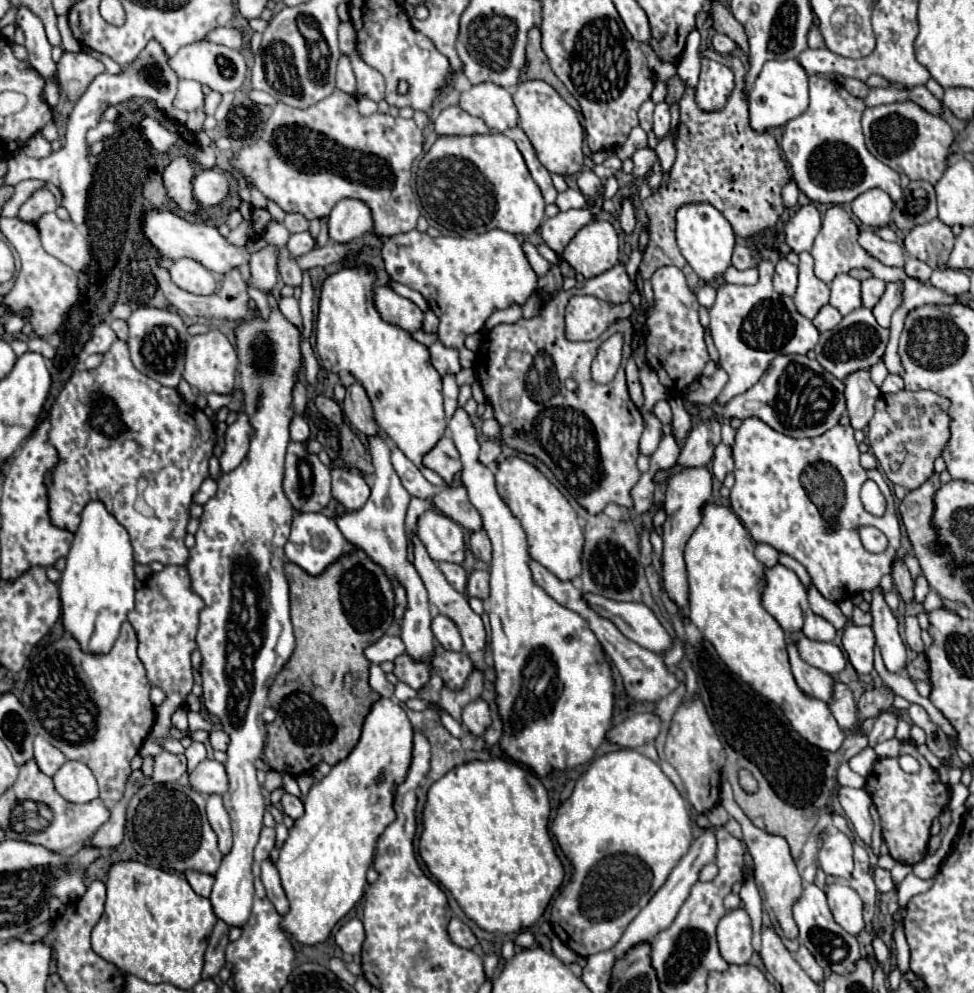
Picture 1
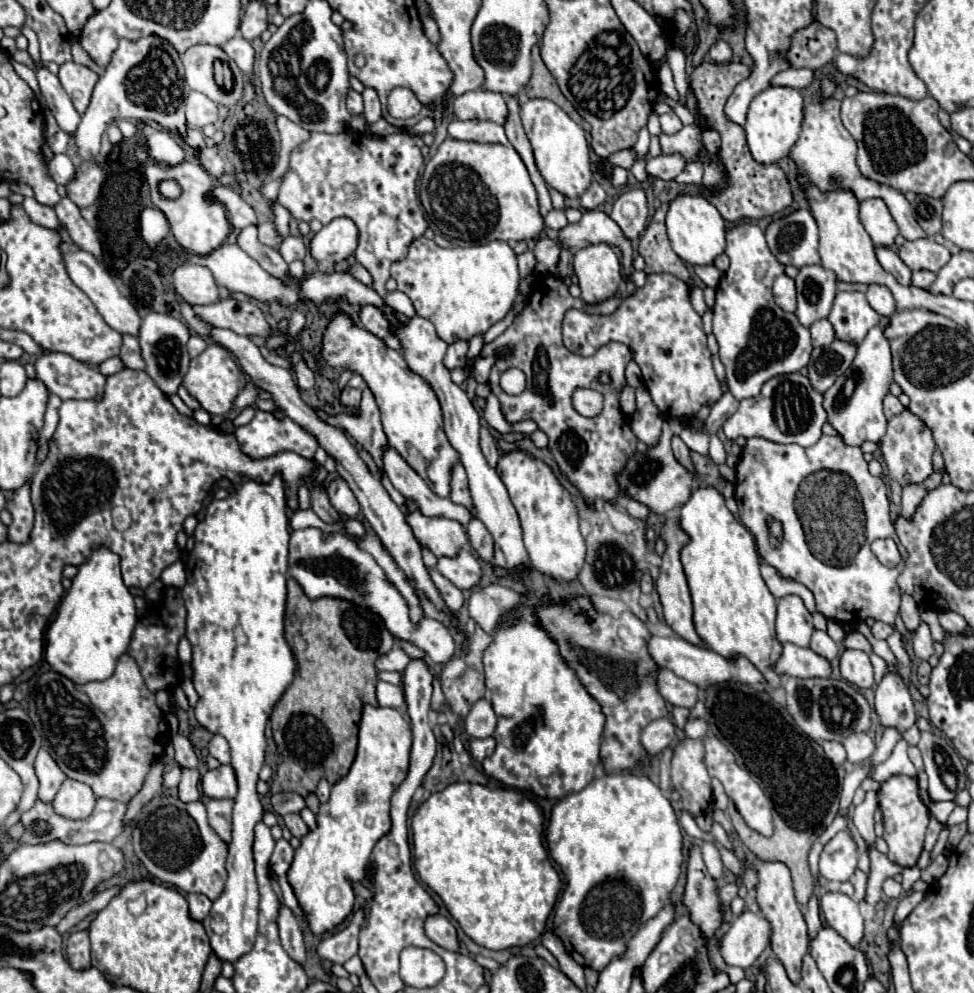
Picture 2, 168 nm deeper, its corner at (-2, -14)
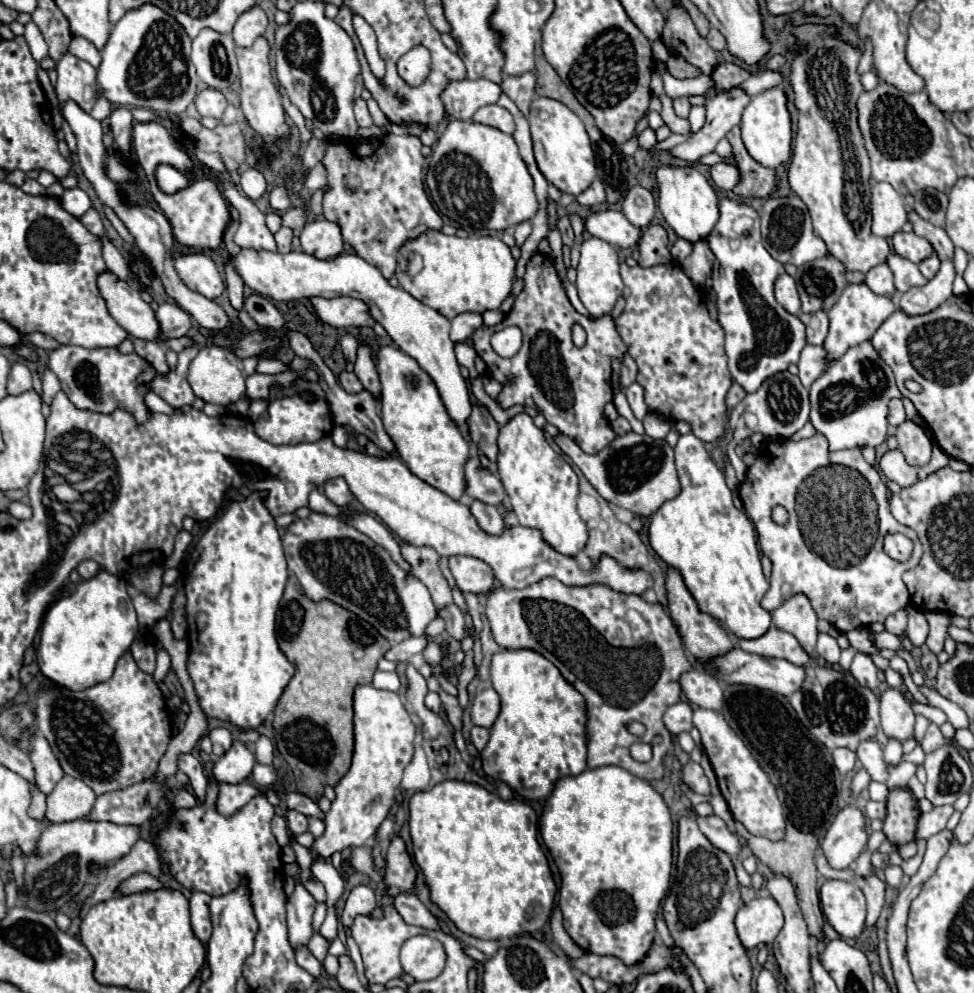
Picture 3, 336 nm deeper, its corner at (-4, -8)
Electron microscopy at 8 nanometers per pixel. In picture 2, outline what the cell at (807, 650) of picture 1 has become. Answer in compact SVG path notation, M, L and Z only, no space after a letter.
M784 644L784 652L776 662L776 670L786 676L796 678L830 678L832 666L826 658L818 656L810 648L800 648L796 644Z

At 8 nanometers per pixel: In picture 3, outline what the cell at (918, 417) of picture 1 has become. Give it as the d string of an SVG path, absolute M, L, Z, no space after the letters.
M906 420L896 428L896 438L898 438L898 448L906 456L908 464L924 466L930 460L932 442L918 424Z

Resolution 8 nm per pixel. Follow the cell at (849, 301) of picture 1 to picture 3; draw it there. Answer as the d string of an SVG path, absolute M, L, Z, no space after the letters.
M864 282L862 284L848 284L836 306L828 312L830 318L830 332L824 340L824 350L828 352L828 366L834 364L848 348L858 346L864 340L870 340L878 326L896 310L896 304L890 296L874 294Z

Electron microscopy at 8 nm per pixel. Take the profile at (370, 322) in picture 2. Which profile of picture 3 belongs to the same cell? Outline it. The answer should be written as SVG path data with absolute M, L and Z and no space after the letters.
M338 296L338 298L308 298L312 308L316 310L318 318L334 328L348 328L348 326L374 326L368 306L350 296Z

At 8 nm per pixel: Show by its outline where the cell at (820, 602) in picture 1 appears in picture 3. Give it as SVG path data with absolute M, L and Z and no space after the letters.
M884 630L884 632L876 634L876 646L878 646L878 648L890 648L890 650L898 652L898 650L902 648L902 640L900 640L896 634Z

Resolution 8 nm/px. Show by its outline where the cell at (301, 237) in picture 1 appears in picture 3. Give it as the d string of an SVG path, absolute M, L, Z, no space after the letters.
M282 226L282 228L274 234L274 240L276 240L278 252L286 254L286 252L290 252L290 250L292 250L292 248L290 248L290 242L292 242L292 230L290 230L290 228Z

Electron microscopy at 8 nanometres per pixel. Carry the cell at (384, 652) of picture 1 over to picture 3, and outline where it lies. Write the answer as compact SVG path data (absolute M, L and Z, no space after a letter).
M424 636L420 638L408 638L404 642L398 642L394 644L386 654L384 658L386 660L392 660L392 662L408 662L414 654L420 654L424 648L426 648L428 640Z

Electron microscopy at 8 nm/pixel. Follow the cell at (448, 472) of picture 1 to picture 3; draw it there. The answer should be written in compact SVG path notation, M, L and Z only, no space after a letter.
M472 456L466 464L466 480L468 480L468 486L466 486L466 492L476 498L476 500L482 500L486 504L492 504L492 506L502 506L504 504L504 498L506 498L506 492L504 492L504 486L498 478L496 472L492 470L480 470L480 458Z

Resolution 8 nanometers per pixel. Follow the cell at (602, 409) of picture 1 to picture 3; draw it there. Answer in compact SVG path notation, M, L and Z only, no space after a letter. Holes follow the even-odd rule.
M534 252L530 256L526 262L524 288L516 296L512 310L500 324L480 326L476 334L472 334L472 342L478 356L486 362L490 376L502 384L502 392L498 396L498 404L502 408L510 408L514 404L536 408L564 436L570 436L586 454L596 454L616 438L602 412L604 406L612 402L612 358L622 358L626 346L610 316L588 320L572 308L556 268L546 254ZM574 324L580 324L586 330L586 344L582 348L572 342ZM506 326L518 326L524 336L522 348L508 360L494 354L490 346L490 336Z

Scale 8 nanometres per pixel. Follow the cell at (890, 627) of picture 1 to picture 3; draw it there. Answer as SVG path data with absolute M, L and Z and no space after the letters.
M886 690L880 696L880 714L882 714L882 730L888 738L898 742L906 742L914 734L914 712L910 704L904 700L900 690Z

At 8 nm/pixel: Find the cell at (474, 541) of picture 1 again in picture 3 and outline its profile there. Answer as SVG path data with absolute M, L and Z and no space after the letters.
M474 500L470 510L472 510L474 518L478 520L480 528L486 530L488 534L502 534L504 532L504 520L502 520L502 514L496 506L488 506L480 500Z

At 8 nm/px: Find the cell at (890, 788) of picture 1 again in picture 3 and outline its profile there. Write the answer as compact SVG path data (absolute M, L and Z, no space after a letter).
M906 788L890 790L888 812L884 820L884 834L898 846L914 840L918 816L920 816L918 802Z

